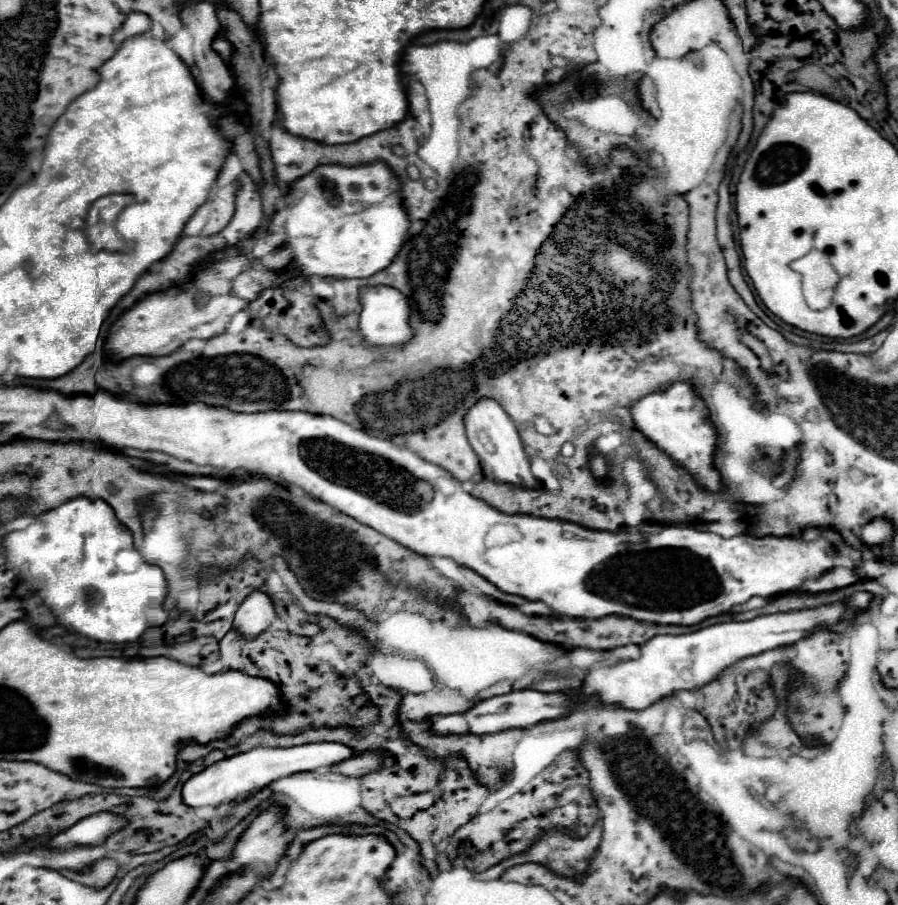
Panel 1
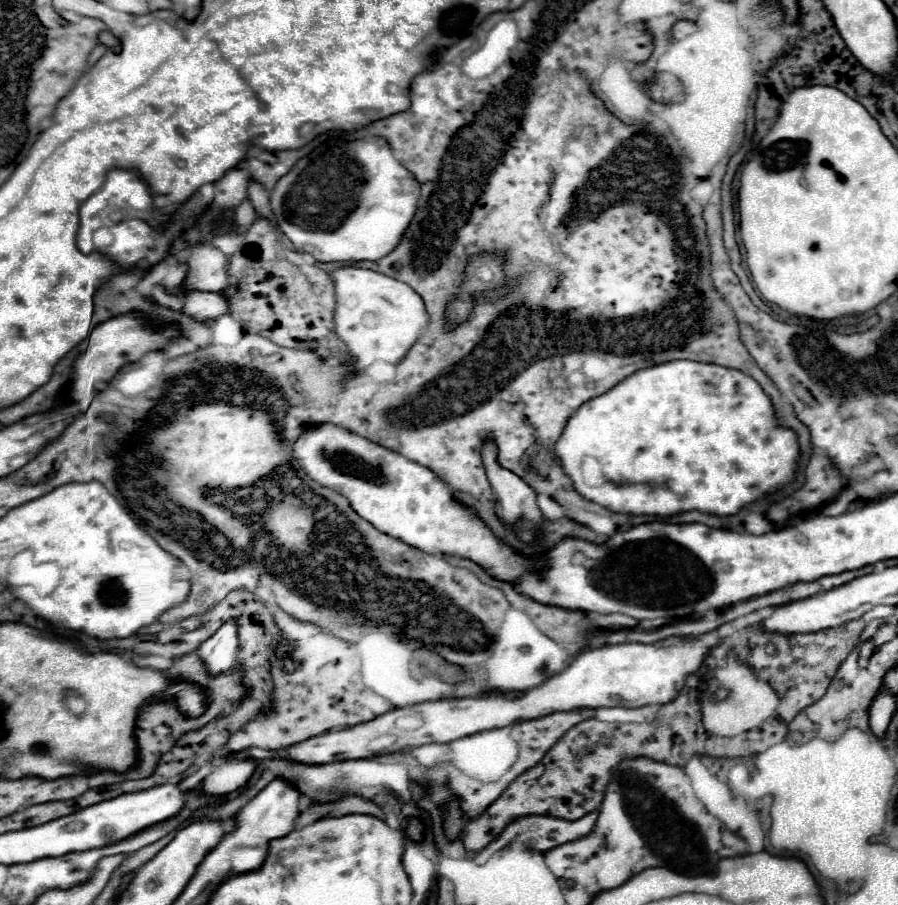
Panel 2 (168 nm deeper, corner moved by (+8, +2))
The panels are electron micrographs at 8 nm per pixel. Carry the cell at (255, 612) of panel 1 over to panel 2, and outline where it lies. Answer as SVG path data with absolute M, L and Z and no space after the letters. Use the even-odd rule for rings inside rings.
M227 620L207 642L199 646L199 656L205 660L209 674L221 674L233 668L239 660L239 622Z

